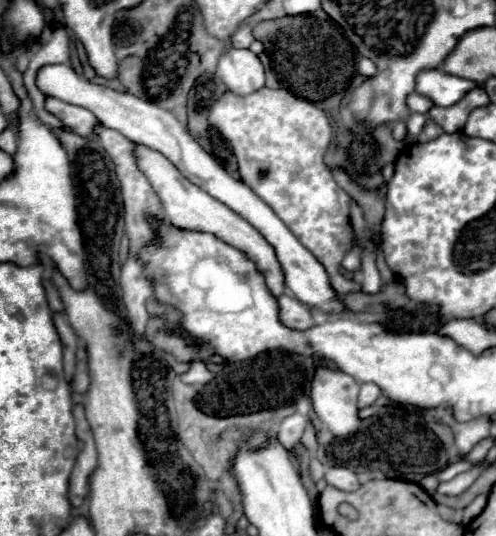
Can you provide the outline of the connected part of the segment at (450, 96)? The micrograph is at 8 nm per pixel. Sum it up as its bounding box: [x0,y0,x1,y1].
[416,71,478,107]

